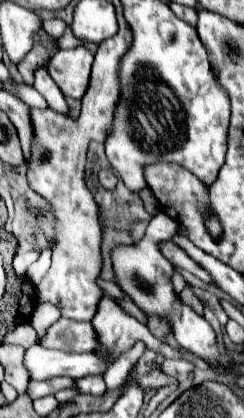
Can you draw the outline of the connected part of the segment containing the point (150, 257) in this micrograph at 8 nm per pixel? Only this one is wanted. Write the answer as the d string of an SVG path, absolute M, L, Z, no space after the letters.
M155 214L155 218L151 220L151 224L147 226L145 236L135 242L135 244L117 244L111 250L111 262L113 262L113 272L115 272L115 284L123 290L125 296L129 296L143 312L151 314L151 316L159 316L161 320L165 320L173 334L175 340L179 342L179 346L191 350L193 354L205 358L211 366L217 364L219 352L215 346L215 332L211 328L211 324L199 316L189 304L185 304L177 292L173 290L171 284L171 274L173 274L173 266L169 260L165 260L161 256L161 252L157 250L157 242L159 240L169 240L171 234L175 232L175 220L165 216L165 214Z

